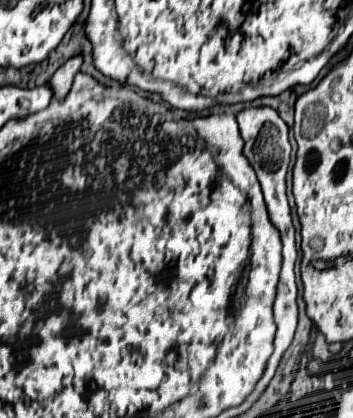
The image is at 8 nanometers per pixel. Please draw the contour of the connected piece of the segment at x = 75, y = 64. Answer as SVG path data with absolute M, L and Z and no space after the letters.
M75 55L75 57L71 57L65 65L61 65L57 71L55 71L55 75L51 77L51 87L53 87L53 95L55 97L65 97L65 93L71 89L71 85L73 85L73 77L75 77L75 73L81 69L81 65L83 65L83 55Z

